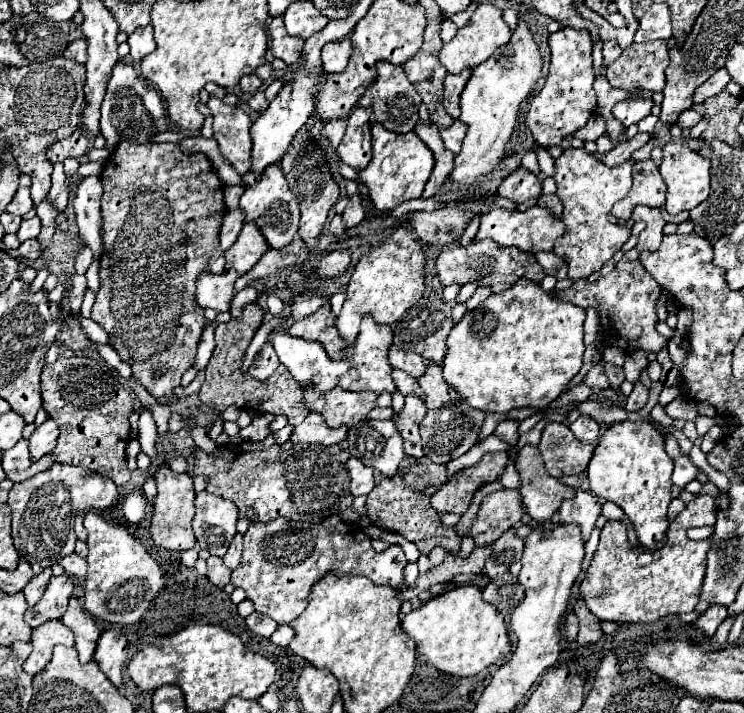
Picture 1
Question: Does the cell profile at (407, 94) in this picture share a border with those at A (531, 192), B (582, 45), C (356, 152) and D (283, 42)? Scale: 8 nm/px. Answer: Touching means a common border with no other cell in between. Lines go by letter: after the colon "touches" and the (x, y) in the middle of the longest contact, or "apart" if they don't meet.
A: apart
B: apart
C: touches (370, 111)
D: apart

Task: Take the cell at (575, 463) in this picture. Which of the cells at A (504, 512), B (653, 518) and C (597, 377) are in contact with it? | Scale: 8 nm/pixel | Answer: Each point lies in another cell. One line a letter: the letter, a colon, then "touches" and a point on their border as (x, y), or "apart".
A: apart
B: touches (591, 456)
C: apart

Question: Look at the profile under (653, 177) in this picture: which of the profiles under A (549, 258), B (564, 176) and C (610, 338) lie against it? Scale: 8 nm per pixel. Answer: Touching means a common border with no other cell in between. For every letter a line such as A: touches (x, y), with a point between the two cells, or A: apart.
A: apart
B: touches (628, 191)
C: touches (643, 205)

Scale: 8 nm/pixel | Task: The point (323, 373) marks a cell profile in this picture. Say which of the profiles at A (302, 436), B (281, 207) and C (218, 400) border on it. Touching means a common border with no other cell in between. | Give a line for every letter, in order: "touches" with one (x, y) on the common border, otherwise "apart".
A: apart
B: apart
C: touches (292, 376)

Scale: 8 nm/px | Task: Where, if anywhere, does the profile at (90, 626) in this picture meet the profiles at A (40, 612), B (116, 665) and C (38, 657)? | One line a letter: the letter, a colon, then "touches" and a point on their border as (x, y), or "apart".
A: touches (66, 607)
B: touches (96, 644)
C: touches (70, 630)

